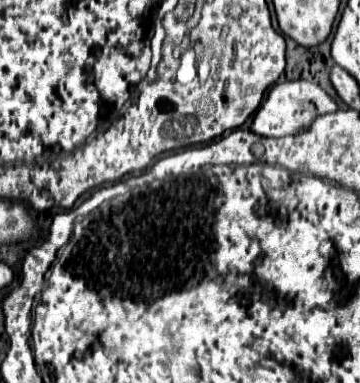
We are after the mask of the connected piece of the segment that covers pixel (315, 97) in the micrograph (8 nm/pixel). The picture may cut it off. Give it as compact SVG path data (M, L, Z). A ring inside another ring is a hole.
M285 81L271 87L267 99L263 101L261 109L255 113L251 131L261 137L287 137L303 133L315 117L337 111L335 101L319 87L309 81Z

